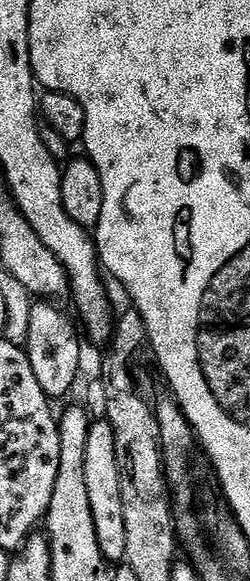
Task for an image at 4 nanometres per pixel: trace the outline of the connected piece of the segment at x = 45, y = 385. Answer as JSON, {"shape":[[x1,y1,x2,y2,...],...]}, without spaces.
{"shape":[[48,301,33,304,24,350,43,393,56,401,66,396,75,385,82,365,82,349,76,331,77,324,73,318,70,315,69,318,62,310,52,305,55,304]]}

